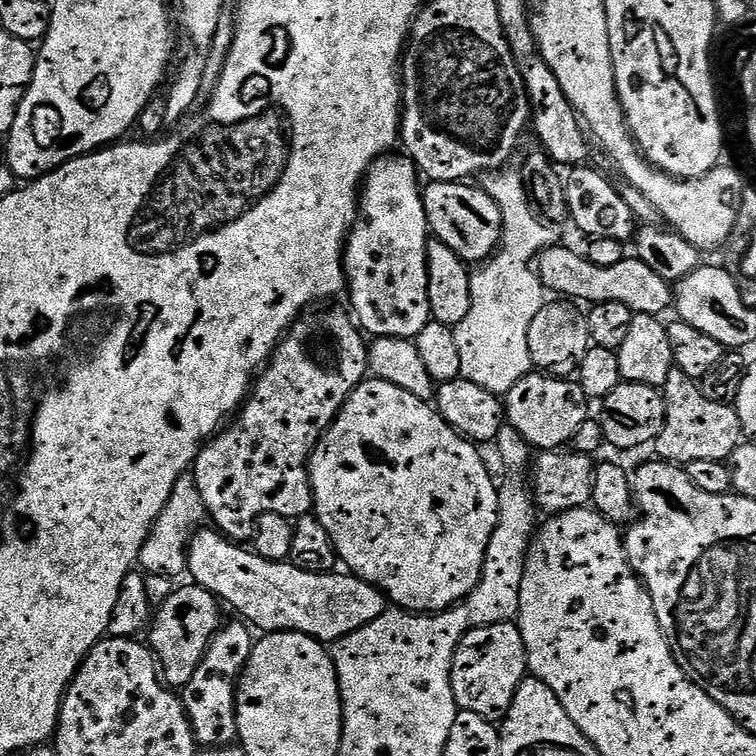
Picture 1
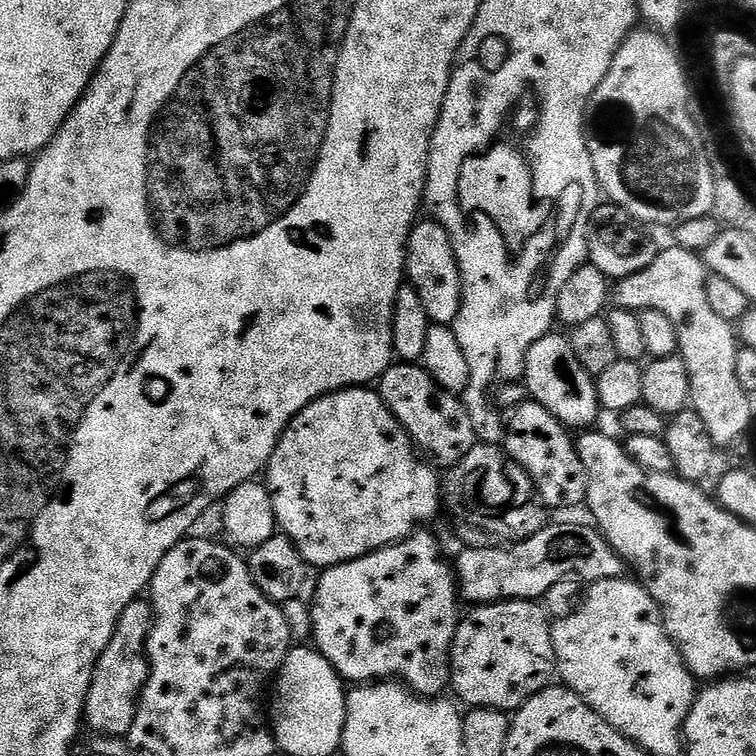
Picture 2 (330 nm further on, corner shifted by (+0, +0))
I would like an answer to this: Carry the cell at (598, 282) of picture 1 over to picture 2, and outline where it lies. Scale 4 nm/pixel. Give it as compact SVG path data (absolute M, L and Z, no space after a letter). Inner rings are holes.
M669 246L665 252L657 251L645 269L630 274L629 277L617 279L614 284L614 304L616 308L624 308L627 312L641 313L646 310L658 310L658 314L666 314L670 322L676 324L680 335L680 351L678 355L686 362L686 370L690 374L691 411L706 422L706 430L710 430L710 438L714 438L717 449L724 450L736 441L743 441L748 435L748 427L752 424L753 397L738 382L736 373L736 354L738 351L738 332L729 321L718 318L710 301L706 298L706 282L710 273L699 255L685 248Z

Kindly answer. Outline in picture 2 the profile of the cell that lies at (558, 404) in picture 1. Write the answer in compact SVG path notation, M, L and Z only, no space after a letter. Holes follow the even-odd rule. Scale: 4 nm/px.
M525 399L525 404L520 404L509 415L506 420L506 431L504 434L503 451L507 459L512 460L532 479L532 484L536 487L536 492L540 495L540 500L548 508L576 508L585 503L588 499L588 479L586 470L576 453L576 442L573 433L565 428L563 422L554 418L546 406L536 403L535 400Z

